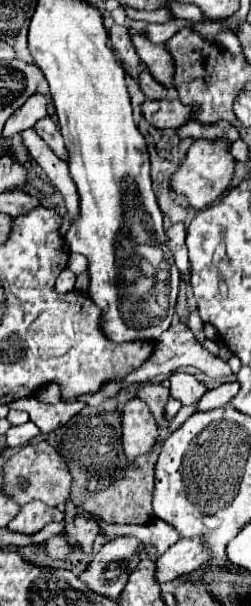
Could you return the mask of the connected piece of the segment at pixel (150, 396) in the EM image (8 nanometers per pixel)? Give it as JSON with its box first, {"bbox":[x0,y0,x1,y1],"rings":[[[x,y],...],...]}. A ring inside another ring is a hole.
{"bbox":[137,383,169,429],"rings":[[[145,383],[145,385],[137,387],[137,397],[149,405],[149,409],[155,415],[159,427],[167,429],[169,421],[165,421],[165,417],[163,417],[163,407],[169,399],[169,389],[161,387],[161,385],[155,385],[155,383]]]}

